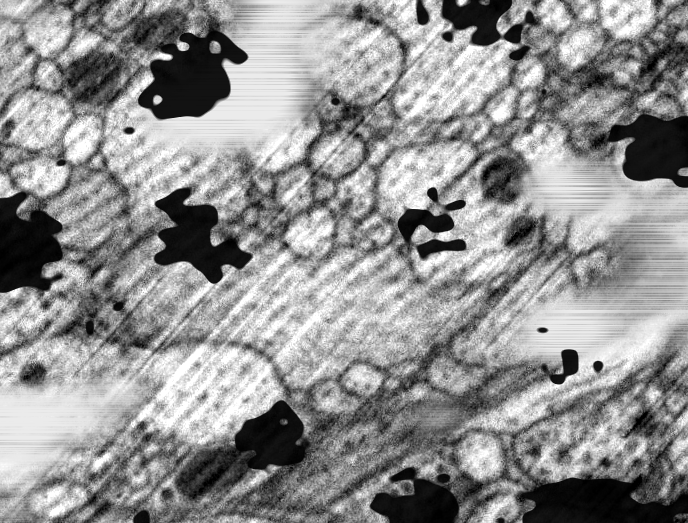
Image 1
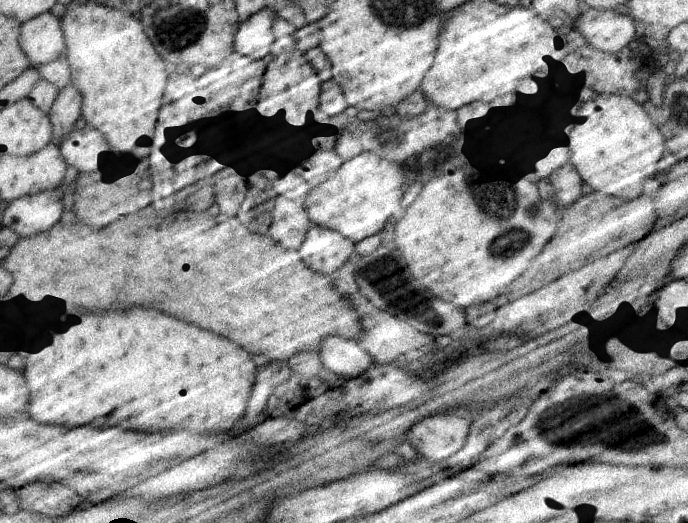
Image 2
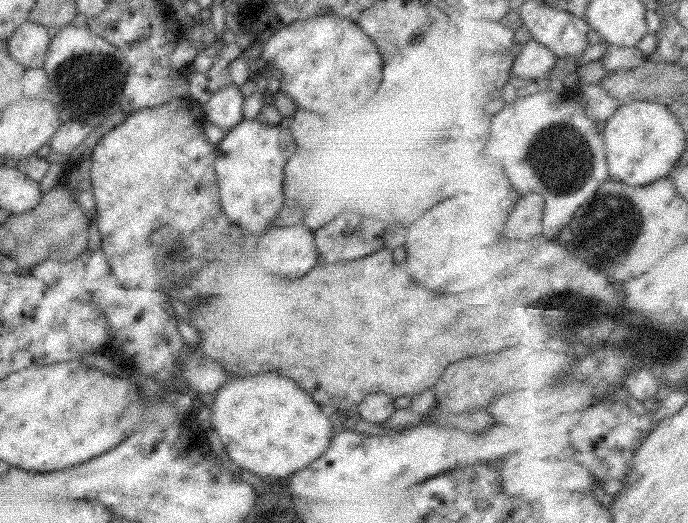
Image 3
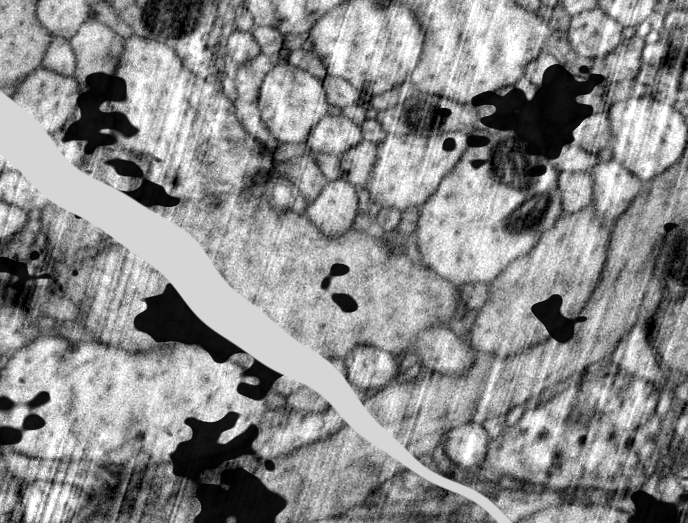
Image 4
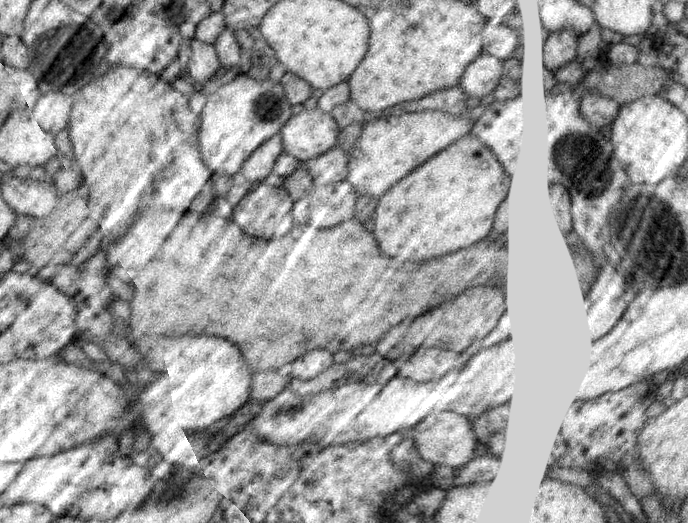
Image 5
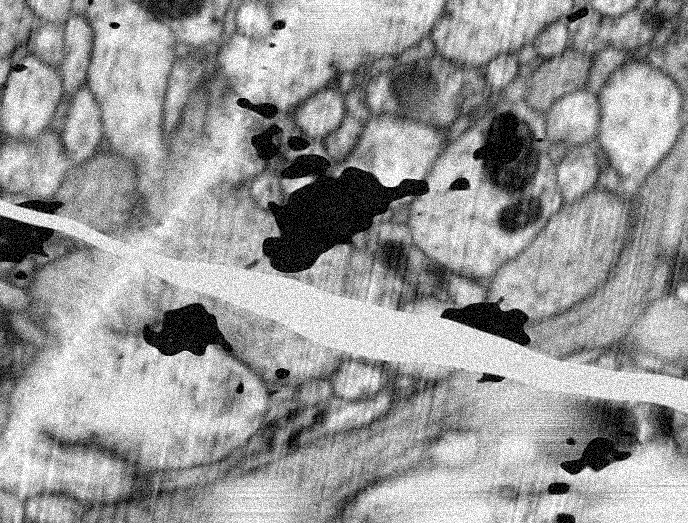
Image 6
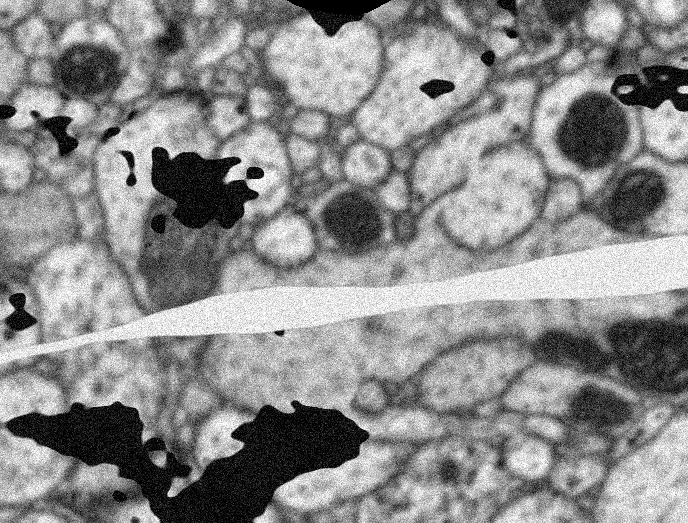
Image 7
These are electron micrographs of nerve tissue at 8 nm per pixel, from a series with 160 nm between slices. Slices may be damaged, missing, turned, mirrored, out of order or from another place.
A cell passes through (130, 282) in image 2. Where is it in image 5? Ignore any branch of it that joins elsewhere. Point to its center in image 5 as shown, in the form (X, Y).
(188, 273)

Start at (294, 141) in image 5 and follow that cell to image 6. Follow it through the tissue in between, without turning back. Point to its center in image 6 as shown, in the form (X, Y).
(318, 117)

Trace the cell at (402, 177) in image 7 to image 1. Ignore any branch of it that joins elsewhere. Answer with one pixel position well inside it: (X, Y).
(355, 192)

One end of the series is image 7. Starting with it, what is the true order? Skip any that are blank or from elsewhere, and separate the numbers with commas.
7, 3, 5, 1, 4, 6, 2

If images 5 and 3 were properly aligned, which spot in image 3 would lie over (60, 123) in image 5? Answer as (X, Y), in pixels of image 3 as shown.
(76, 155)

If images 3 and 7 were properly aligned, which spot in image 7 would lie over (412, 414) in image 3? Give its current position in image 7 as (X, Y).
(404, 401)

